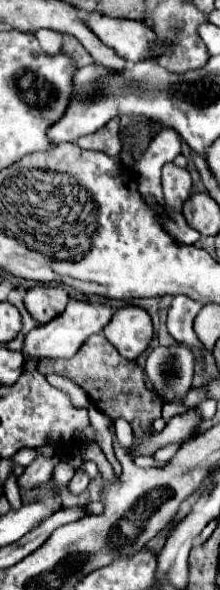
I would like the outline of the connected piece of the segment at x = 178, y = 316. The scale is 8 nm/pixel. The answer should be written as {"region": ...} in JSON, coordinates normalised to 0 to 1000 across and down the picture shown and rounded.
{"region":[[[795,502],[777,512],[777,522],[768,522],[768,536],[759,536],[768,566],[795,576],[823,576],[832,583],[914,590],[923,583],[905,580],[905,573],[877,563],[877,542],[914,522],[923,522],[914,512],[886,512],[850,502]]]}

